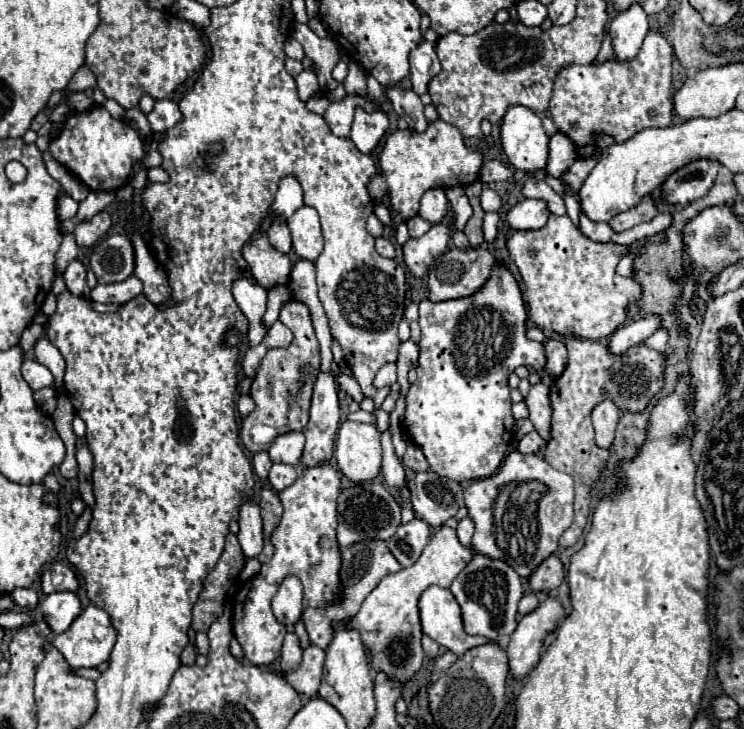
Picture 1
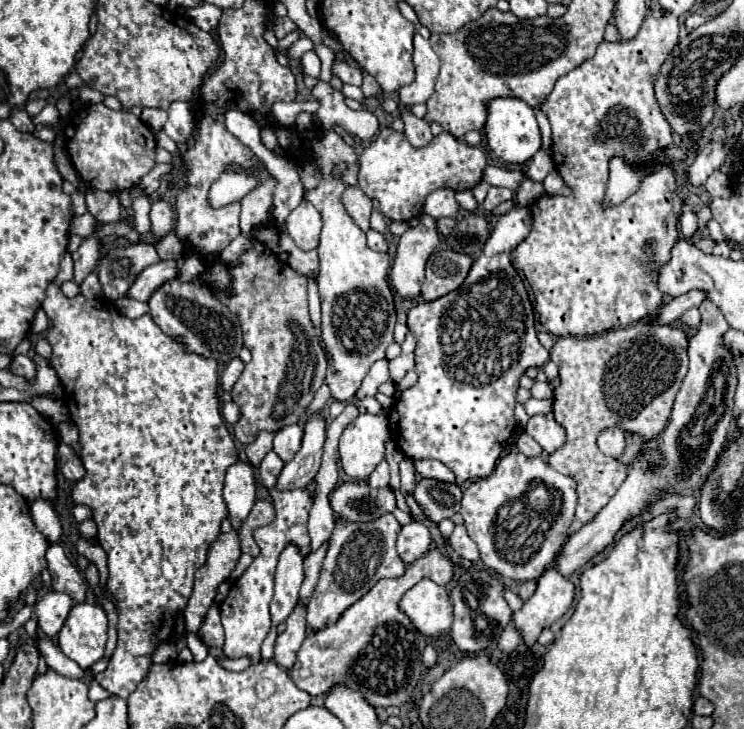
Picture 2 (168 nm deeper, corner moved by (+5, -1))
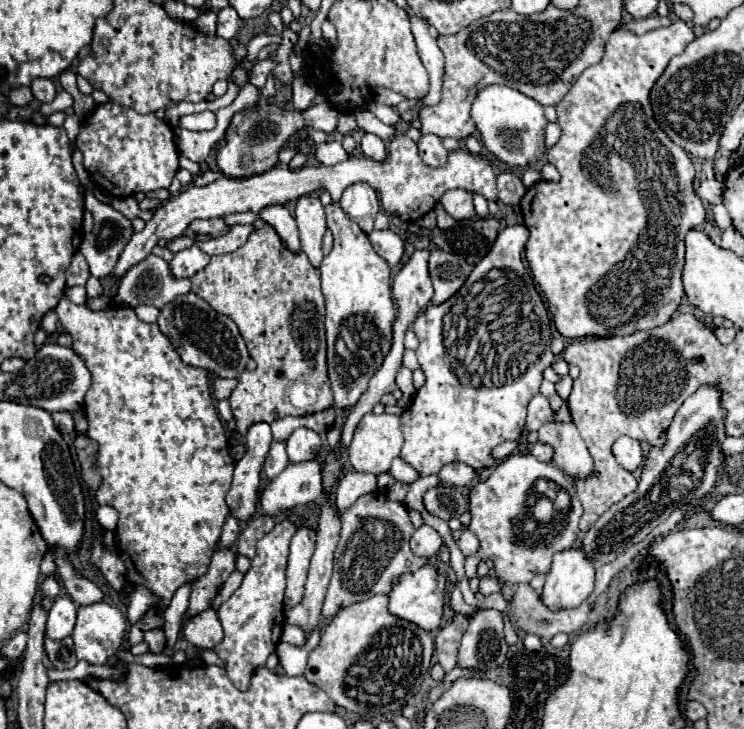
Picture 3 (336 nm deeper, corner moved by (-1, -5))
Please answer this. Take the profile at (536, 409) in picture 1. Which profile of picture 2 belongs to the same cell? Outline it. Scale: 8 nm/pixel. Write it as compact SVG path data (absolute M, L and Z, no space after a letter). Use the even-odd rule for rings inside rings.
M539 414L539 416L531 416L529 418L529 424L525 428L525 432L535 438L541 448L547 452L547 454L553 454L559 446L565 444L565 430L561 424L555 422L553 414Z

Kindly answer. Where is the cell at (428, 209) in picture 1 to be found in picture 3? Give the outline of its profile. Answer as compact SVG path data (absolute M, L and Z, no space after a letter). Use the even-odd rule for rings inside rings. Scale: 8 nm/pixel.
M449 190L449 192L445 192L443 198L441 198L441 206L455 220L467 220L467 218L475 216L473 200L471 200L471 194L467 190Z

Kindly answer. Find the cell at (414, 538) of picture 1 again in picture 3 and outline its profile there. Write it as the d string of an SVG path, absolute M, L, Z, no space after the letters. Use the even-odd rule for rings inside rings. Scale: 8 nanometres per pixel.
M423 524L421 528L415 530L415 534L411 536L411 550L415 552L415 556L427 556L433 558L437 554L437 550L441 548L443 540L441 536L427 524Z

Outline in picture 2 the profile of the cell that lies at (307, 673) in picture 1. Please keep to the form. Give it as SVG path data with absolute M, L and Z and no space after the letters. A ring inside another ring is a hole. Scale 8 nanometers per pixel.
M441 544L411 564L405 576L379 580L361 600L349 606L333 626L309 632L301 644L295 666L289 670L297 688L311 696L323 696L333 686L341 684L361 692L373 708L405 704L421 678L421 654L427 646L427 638L399 610L397 602L413 584L417 584L417 580L421 580L421 576L429 576L445 586L453 578L457 564L466 569L472 566L472 562L459 558L447 544Z

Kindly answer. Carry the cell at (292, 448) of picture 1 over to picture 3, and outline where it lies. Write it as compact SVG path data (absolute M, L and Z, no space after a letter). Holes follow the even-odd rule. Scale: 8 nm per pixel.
M297 428L285 444L287 444L287 456L291 462L303 462L303 460L315 458L321 450L319 434L309 428Z

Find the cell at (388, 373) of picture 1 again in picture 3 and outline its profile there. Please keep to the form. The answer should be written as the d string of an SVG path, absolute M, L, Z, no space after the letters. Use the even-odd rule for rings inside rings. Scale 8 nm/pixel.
M401 366L399 368L399 376L395 378L395 382L397 382L397 386L399 386L399 390L403 394L402 398L398 401L398 406L405 409L411 404L413 394L415 394L415 388L413 388L413 382L411 382L411 370Z

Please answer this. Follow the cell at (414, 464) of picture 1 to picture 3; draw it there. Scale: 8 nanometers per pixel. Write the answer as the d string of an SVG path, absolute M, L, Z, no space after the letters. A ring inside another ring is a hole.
M453 462L453 464L447 464L441 468L439 480L445 484L451 484L451 486L467 486L475 480L475 472L473 472L473 468L469 468L463 462Z

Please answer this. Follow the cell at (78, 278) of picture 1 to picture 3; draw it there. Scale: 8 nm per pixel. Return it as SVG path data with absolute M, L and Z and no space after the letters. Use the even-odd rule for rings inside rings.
M77 150L73 152L73 166L75 166L75 172L77 172L77 176L79 176L79 182L81 182L83 190L85 190L85 208L93 214L93 220L95 220L93 230L83 236L83 242L81 242L81 246L79 246L79 252L85 256L85 260L87 260L87 264L89 264L91 276L103 278L103 276L107 276L107 274L113 272L119 254L123 252L123 248L127 246L127 242L129 242L131 236L133 236L131 220L127 220L121 212L117 212L115 208L111 208L109 204L99 202L99 200L93 196L93 182L91 182L91 178L89 178L89 172L83 168L83 156L81 156L81 152L77 152Z

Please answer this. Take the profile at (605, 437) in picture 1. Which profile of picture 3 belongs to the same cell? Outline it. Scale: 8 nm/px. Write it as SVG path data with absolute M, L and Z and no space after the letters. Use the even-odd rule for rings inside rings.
M621 436L619 440L615 440L613 456L629 472L637 472L643 466L643 460L645 460L641 444L637 440L629 438L629 436Z

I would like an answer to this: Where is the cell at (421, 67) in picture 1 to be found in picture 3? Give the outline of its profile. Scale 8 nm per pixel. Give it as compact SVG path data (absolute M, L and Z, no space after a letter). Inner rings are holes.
M409 16L409 20L411 20L411 30L413 30L413 36L415 36L415 42L417 42L419 58L421 58L425 70L429 72L429 92L427 92L427 96L423 96L419 100L407 100L407 102L411 104L411 108L415 108L417 104L435 106L441 100L445 58L443 58L437 42L429 36L427 22L423 18L417 18L417 16Z

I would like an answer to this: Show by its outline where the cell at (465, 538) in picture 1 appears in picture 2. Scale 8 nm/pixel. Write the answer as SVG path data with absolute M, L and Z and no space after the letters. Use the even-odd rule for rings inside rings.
M455 526L453 534L451 534L451 548L465 560L471 562L479 562L479 550L477 544L469 538L465 526Z

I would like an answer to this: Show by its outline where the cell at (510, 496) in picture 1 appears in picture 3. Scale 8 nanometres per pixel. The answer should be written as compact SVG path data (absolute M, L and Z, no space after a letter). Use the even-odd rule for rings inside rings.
M513 454L485 482L477 482L471 488L469 512L469 530L479 538L481 548L465 562L467 578L475 574L477 562L491 560L499 580L521 584L535 574L547 574L553 554L577 544L583 506L571 478L561 468L551 462L539 462L531 454Z

